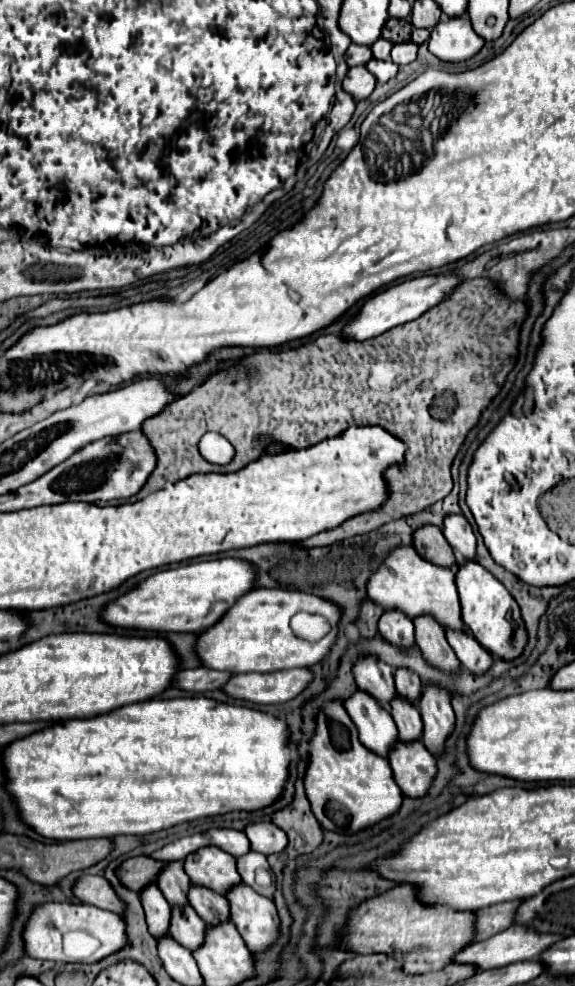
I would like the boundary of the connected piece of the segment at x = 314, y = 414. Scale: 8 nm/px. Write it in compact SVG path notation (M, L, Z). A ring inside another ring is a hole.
M322 335L288 351L252 355L248 357L248 365L242 367L252 371L252 361L256 367L254 377L246 377L240 369L222 373L172 403L160 417L150 417L150 421L142 423L142 433L148 437L156 453L156 469L130 501L138 501L162 489L166 483L176 483L192 473L238 471L264 455L266 447L272 443L288 449L306 449L328 437L338 437L348 427L362 425L380 425L406 443L404 463L384 471L388 501L374 511L346 519L336 529L298 541L298 547L324 547L354 535L370 533L384 523L426 509L452 491L450 465L464 443L464 437L478 421L478 415L474 407L446 407L440 405L440 401L426 401L418 389L410 389L410 385L420 385L420 377L412 365L406 365L408 369L404 371L402 387L388 393L372 391L368 387L368 375L370 367L382 361L380 337L364 343L346 343L338 335ZM410 413L418 413L418 417L426 417L426 421L414 421ZM208 431L224 435L236 447L236 457L226 467L212 465L198 453L198 441Z

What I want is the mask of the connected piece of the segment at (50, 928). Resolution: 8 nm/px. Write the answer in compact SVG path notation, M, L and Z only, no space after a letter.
M42 903L30 913L30 919L24 925L24 931L22 931L24 951L28 957L34 957L34 959L68 961L66 955L62 953L62 935L68 931L76 931L76 929L86 931L100 941L100 947L88 959L84 959L88 963L96 963L102 957L126 945L126 929L122 929L122 921L118 921L116 913L98 909L94 905L84 905L84 903Z

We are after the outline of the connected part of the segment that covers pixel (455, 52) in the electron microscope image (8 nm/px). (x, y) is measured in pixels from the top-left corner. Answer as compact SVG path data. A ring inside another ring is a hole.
M468 15L450 17L440 21L428 39L428 49L442 61L466 61L474 57L484 45L484 39L478 37L472 29Z

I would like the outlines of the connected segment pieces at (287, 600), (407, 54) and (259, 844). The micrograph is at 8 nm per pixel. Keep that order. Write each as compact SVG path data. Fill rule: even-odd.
M252 589L244 593L214 625L198 635L194 649L200 665L206 669L230 673L272 673L294 667L310 667L322 661L336 641L336 629L332 629L320 641L304 641L296 637L290 627L290 619L298 611L322 615L332 627L338 625L340 619L340 609L330 605L330 601L322 601L322 597L286 589Z
M412 41L398 43L392 47L392 61L396 65L408 65L416 59L416 51L418 51L418 45L414 45Z
M260 821L260 823L250 823L244 829L248 841L250 841L250 849L270 855L270 853L278 853L286 847L288 839L286 833L282 829L278 829L274 823L268 821Z

